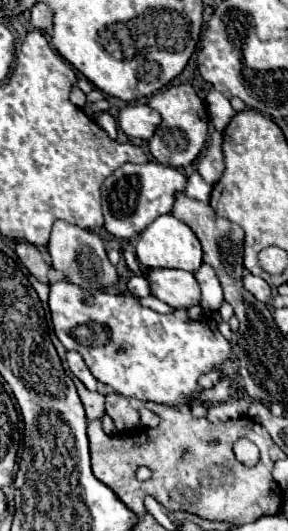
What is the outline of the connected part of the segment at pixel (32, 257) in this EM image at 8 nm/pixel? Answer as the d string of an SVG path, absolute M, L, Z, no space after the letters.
M20 243L16 245L16 255L20 257L20 261L24 263L24 267L42 283L48 283L48 269L50 265L46 265L46 261L42 259L40 251L30 245L30 243Z

